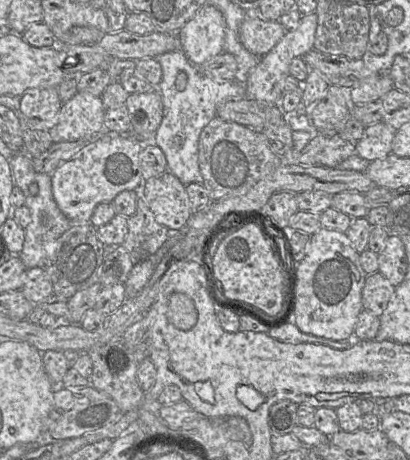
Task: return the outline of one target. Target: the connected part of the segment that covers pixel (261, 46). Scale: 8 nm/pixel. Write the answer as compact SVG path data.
M255 17L242 22L238 35L249 52L262 57L276 46L286 32L287 29L278 21Z

